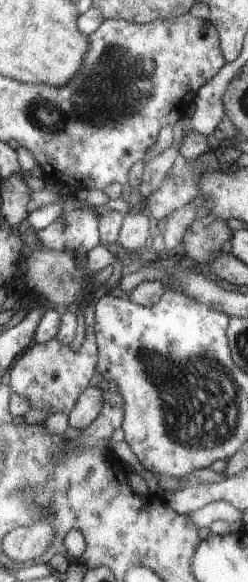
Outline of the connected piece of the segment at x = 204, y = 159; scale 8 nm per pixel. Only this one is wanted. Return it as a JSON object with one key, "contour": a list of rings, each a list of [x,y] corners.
{"contour":[[[213,152],[203,153],[190,160],[178,155],[161,184],[145,198],[144,208],[140,211],[157,221],[165,219],[169,213],[189,204],[197,193],[194,179],[201,171],[216,170],[219,167]]]}

